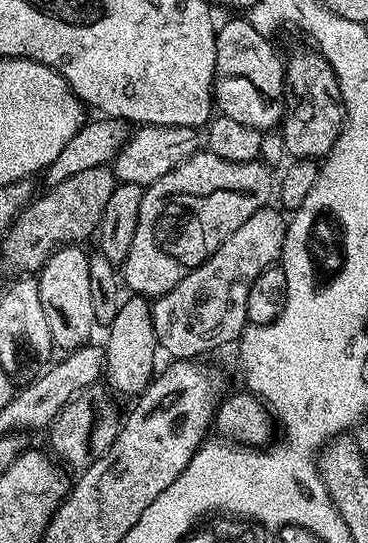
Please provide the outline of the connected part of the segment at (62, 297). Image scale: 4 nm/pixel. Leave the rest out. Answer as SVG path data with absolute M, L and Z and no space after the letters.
M75 243L56 249L37 274L41 307L49 323L51 344L56 350L63 349L59 351L80 349L88 344L92 340L91 328L95 329L97 325L89 292L89 257L79 249L82 248Z

